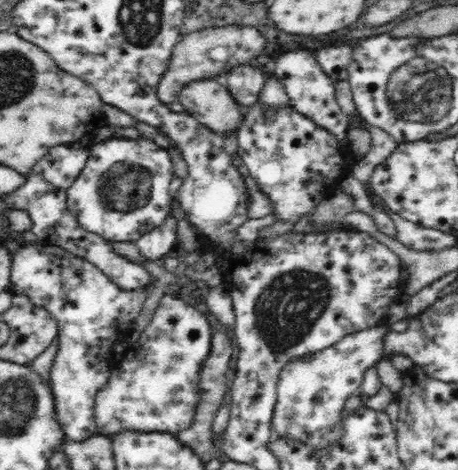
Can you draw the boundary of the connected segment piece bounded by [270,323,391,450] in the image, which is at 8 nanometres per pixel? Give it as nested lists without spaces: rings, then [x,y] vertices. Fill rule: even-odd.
[[[378,324],[378,326],[348,333],[320,352],[304,354],[304,357],[288,361],[278,374],[276,404],[274,404],[274,414],[270,418],[271,439],[292,439],[294,442],[306,444],[311,450],[324,450],[332,443],[336,443],[343,435],[344,418],[342,419],[340,414],[342,414],[344,402],[349,396],[361,393],[361,384],[365,372],[386,357],[384,336],[390,331],[390,326],[387,324]]]

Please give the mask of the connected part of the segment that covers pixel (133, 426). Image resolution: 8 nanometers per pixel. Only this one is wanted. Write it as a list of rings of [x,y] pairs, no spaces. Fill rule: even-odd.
[[[173,293],[164,294],[159,302],[157,309],[154,311],[150,323],[144,331],[139,336],[139,339],[136,342],[136,345],[131,349],[131,351],[126,356],[124,361],[120,362],[120,368],[118,372],[112,372],[109,381],[106,383],[106,386],[103,386],[98,390],[95,398],[95,421],[97,424],[98,434],[110,436],[113,438],[114,435],[120,434],[124,430],[128,431],[138,431],[138,432],[168,432],[168,433],[177,433],[185,428],[188,428],[193,421],[196,405],[198,404],[198,395],[201,394],[199,390],[199,372],[202,367],[202,364],[206,362],[206,358],[210,356],[211,349],[211,338],[212,338],[212,329],[208,323],[208,318],[204,313],[201,313],[195,307],[187,305],[182,299],[174,296]]]

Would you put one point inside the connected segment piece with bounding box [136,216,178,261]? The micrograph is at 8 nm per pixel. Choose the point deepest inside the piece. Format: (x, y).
(156, 243)

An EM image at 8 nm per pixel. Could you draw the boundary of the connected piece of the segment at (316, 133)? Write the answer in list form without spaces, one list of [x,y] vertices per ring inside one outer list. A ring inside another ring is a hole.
[[[258,102],[245,108],[245,112],[246,118],[234,132],[238,142],[237,155],[242,159],[242,164],[246,164],[253,182],[257,182],[261,191],[276,204],[274,214],[280,220],[286,220],[286,216],[300,216],[304,212],[312,213],[322,200],[318,188],[326,188],[332,184],[332,180],[337,181],[342,177],[339,141],[306,116],[299,115],[292,107],[267,108]]]

